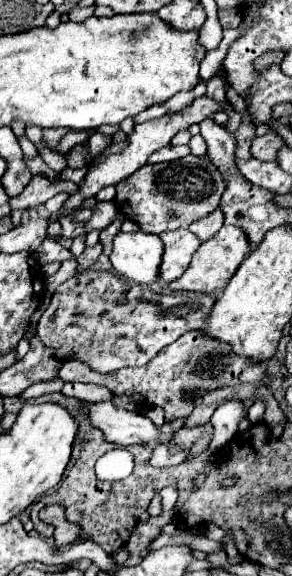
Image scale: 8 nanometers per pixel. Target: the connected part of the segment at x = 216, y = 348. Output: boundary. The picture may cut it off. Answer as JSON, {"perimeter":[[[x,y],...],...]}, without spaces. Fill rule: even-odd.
{"perimeter":[[[190,331],[184,333],[180,339],[176,339],[172,345],[164,347],[148,365],[144,367],[124,367],[116,373],[96,373],[88,369],[80,361],[64,361],[58,375],[62,381],[80,381],[80,383],[94,383],[94,385],[106,385],[114,395],[128,395],[136,403],[150,403],[164,409],[166,421],[184,419],[194,409],[192,401],[182,399],[182,391],[190,389],[204,389],[212,391],[218,387],[232,387],[238,383],[240,371],[248,365],[246,359],[236,357],[232,349],[216,339],[204,337],[202,331]]]}

